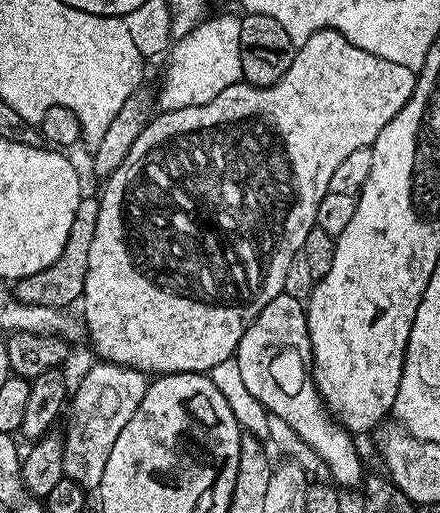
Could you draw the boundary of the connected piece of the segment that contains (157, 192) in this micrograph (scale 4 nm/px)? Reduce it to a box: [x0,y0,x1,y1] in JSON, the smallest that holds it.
[82,30,417,376]

